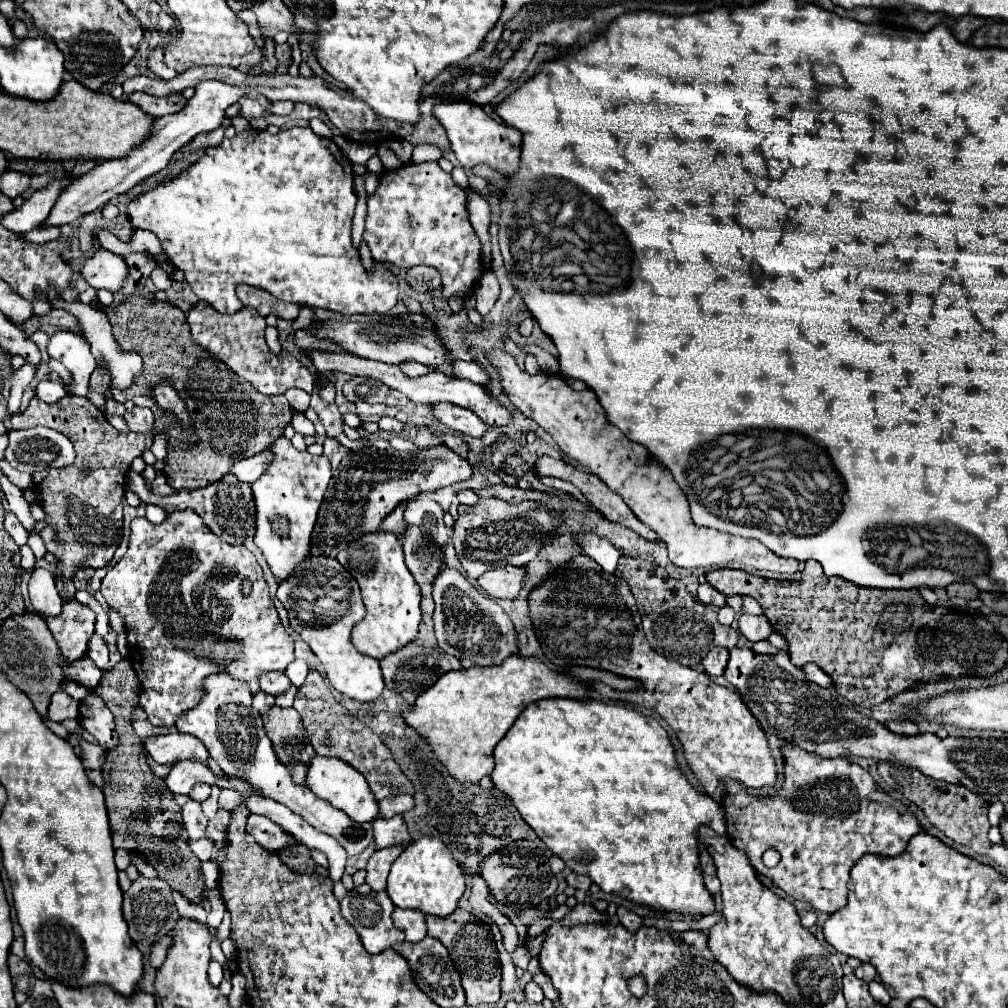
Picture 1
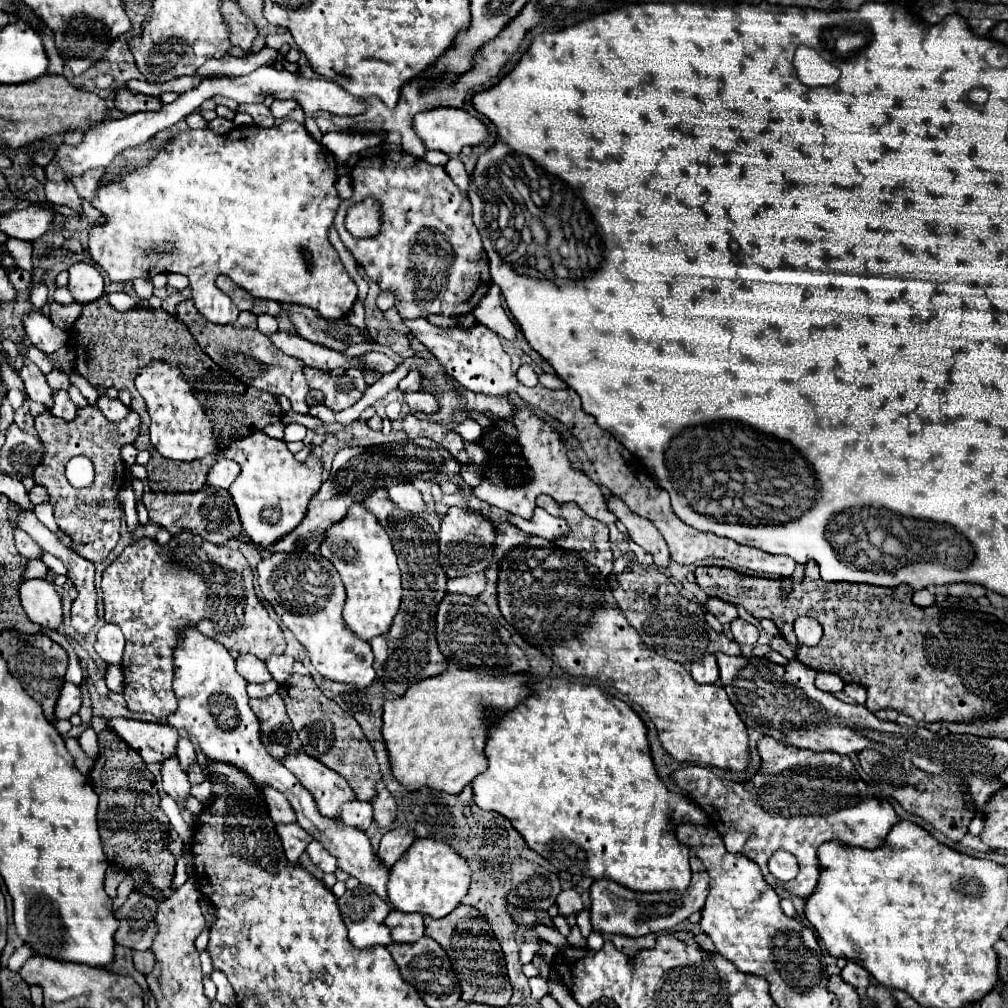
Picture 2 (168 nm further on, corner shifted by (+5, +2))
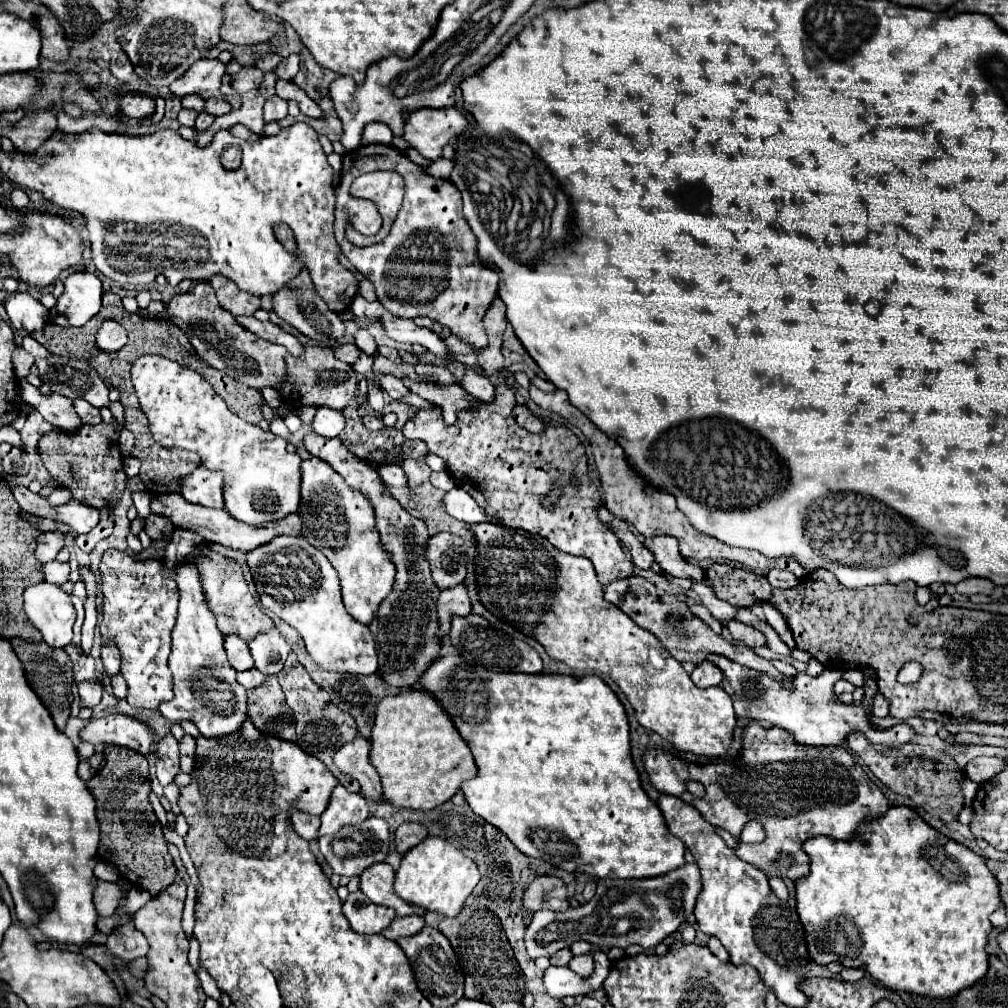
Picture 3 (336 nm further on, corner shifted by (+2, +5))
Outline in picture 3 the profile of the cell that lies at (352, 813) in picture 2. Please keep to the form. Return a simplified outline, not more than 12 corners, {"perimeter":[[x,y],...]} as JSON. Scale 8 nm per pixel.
{"perimeter":[[342,784],[332,790],[320,836],[368,818],[368,804]]}

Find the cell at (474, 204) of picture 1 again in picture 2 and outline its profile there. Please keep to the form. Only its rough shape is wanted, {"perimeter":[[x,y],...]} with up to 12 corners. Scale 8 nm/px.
{"perimeter":[[457,157],[445,165],[449,177],[463,193],[469,187],[463,163]]}

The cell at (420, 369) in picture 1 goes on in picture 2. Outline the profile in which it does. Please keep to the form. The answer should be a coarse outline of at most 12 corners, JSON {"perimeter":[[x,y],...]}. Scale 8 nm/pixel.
{"perimeter":[[365,353],[367,367],[383,373],[397,369],[391,357],[383,353]]}

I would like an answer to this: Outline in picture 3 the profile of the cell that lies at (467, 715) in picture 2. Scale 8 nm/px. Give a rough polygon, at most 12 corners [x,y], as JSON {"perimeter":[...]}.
{"perimeter":[[432,696],[378,702],[382,800],[432,810],[476,774]]}

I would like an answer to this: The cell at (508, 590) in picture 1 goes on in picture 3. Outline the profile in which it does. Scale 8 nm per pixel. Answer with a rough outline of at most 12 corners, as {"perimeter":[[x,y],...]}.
{"perimeter":[[466,586],[442,590],[436,600],[438,638],[452,616],[470,614]]}

